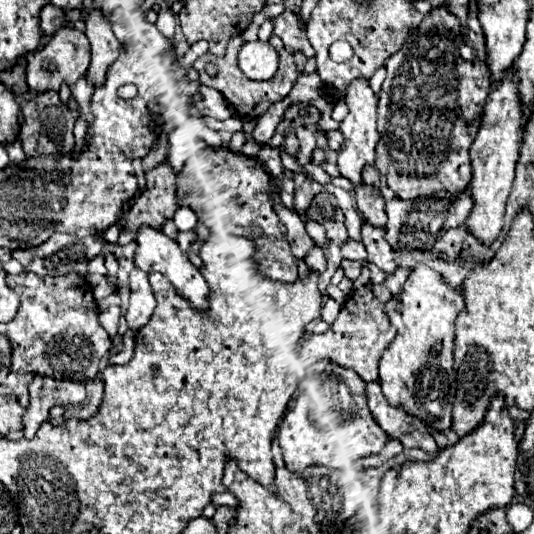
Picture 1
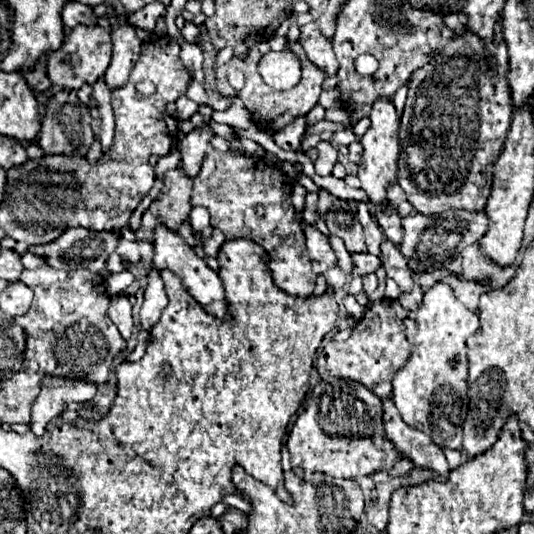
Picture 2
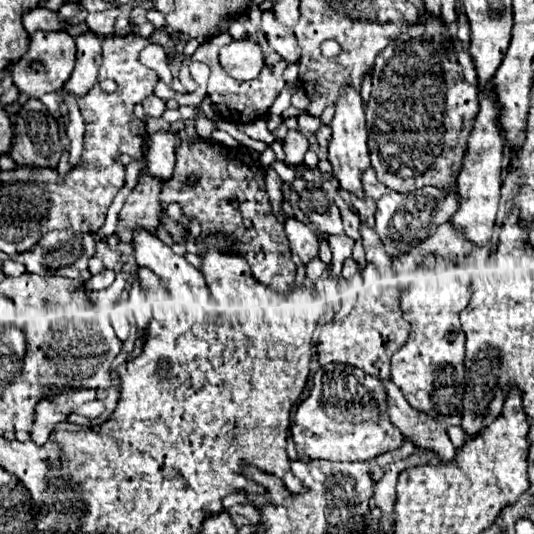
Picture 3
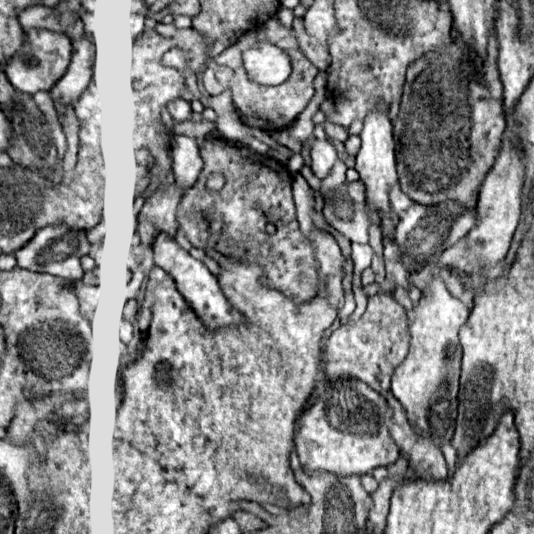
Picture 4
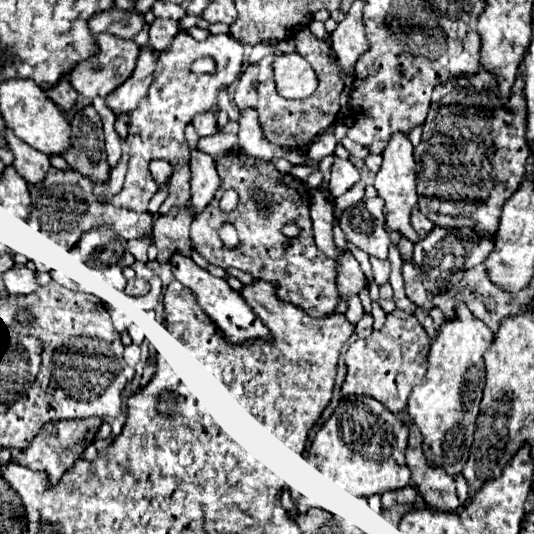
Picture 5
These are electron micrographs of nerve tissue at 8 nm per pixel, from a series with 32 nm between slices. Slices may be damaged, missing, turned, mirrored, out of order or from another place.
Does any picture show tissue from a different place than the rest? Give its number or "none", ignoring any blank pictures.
none

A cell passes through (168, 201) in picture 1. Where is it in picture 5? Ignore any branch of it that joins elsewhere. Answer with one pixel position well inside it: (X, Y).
(171, 233)

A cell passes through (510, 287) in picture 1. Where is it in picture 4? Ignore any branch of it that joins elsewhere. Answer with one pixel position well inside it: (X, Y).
(520, 331)

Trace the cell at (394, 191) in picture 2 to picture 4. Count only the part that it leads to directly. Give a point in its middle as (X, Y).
(400, 202)

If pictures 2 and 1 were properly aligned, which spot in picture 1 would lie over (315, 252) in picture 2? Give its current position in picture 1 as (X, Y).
(297, 241)

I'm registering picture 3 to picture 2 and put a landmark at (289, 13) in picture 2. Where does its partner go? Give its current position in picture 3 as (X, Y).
(249, 2)

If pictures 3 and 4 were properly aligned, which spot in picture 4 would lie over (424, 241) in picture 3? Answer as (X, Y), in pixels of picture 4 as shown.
(442, 253)

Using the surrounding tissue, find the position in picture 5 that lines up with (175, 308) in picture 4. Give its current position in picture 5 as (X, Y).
(196, 319)

